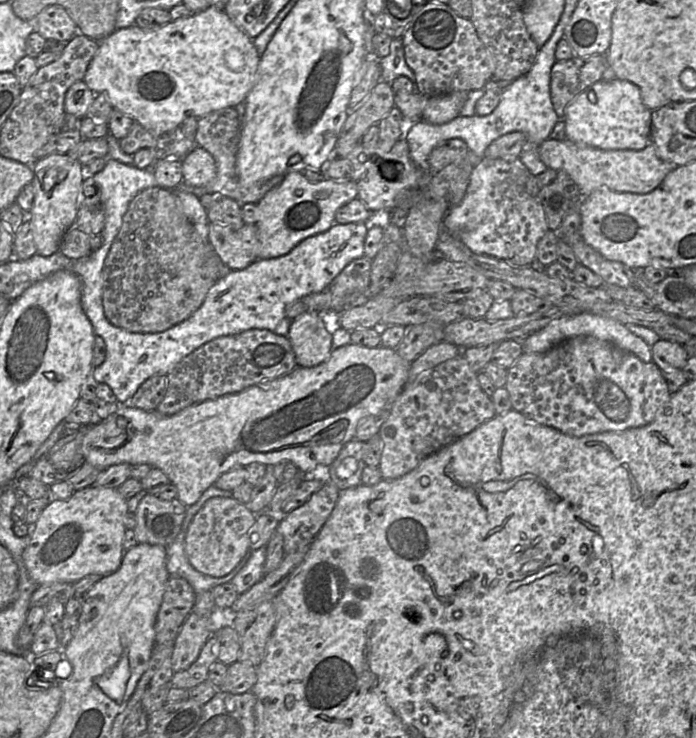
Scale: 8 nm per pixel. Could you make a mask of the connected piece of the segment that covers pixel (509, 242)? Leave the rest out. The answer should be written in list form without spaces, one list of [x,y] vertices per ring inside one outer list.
[[[481,158],[471,171],[462,201],[450,207],[442,225],[474,254],[493,257],[509,265],[530,266],[536,262],[539,240],[549,230],[538,199],[539,190],[536,177],[519,159],[509,162]]]

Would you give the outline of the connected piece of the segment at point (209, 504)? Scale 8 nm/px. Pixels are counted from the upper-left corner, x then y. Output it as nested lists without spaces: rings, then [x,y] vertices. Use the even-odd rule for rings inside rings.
[[[233,497],[208,499],[193,517],[185,537],[185,555],[200,573],[219,578],[229,574],[242,560],[250,546],[250,532],[256,514]]]

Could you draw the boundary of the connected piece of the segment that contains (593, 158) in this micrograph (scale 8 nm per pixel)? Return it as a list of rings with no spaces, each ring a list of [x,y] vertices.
[[[547,139],[539,146],[538,154],[547,168],[567,172],[577,183],[583,197],[601,186],[621,193],[647,194],[678,167],[662,160],[651,143],[642,150],[601,150],[569,140]]]

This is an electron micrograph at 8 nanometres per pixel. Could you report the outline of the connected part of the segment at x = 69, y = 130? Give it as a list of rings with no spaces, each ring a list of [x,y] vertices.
[[[66,113],[58,131],[38,151],[37,160],[50,154],[66,154],[76,147],[83,140],[80,134],[81,123],[82,119]]]

